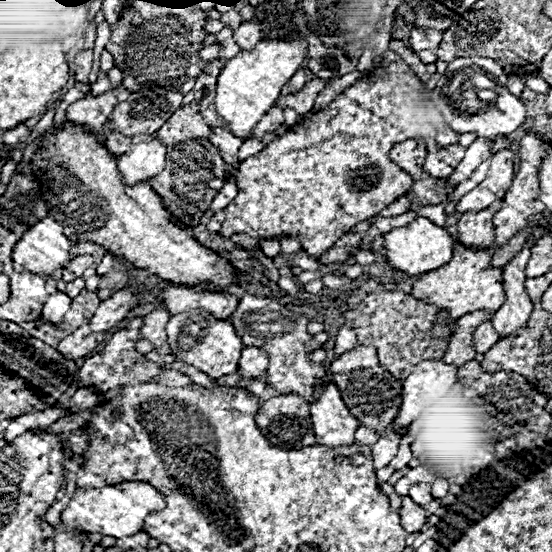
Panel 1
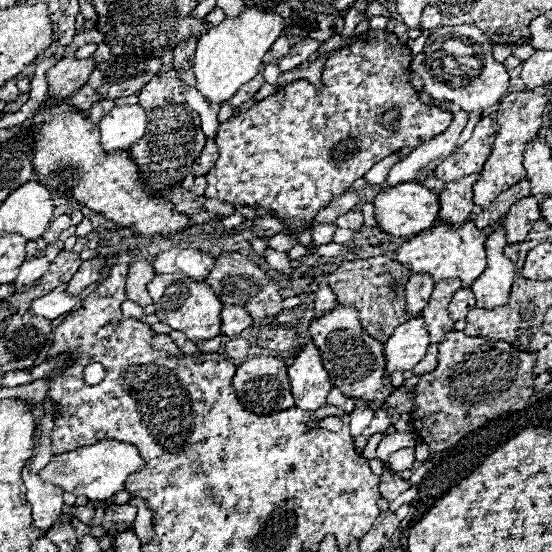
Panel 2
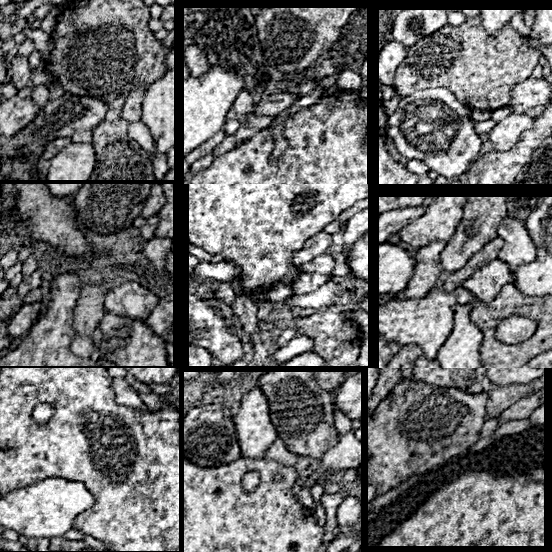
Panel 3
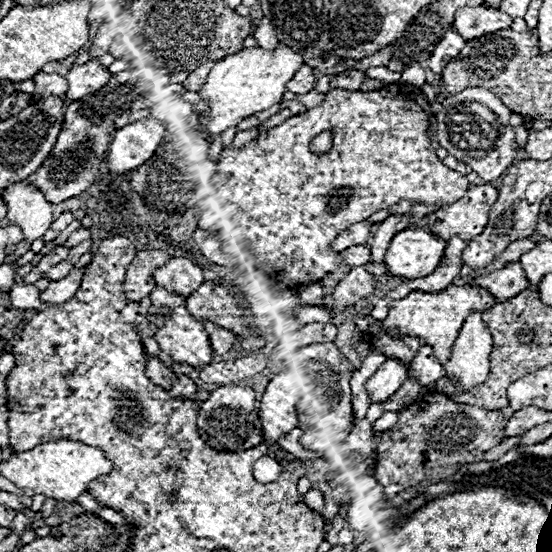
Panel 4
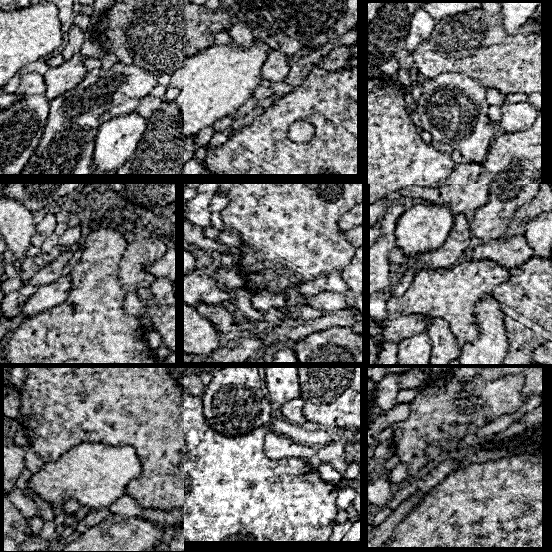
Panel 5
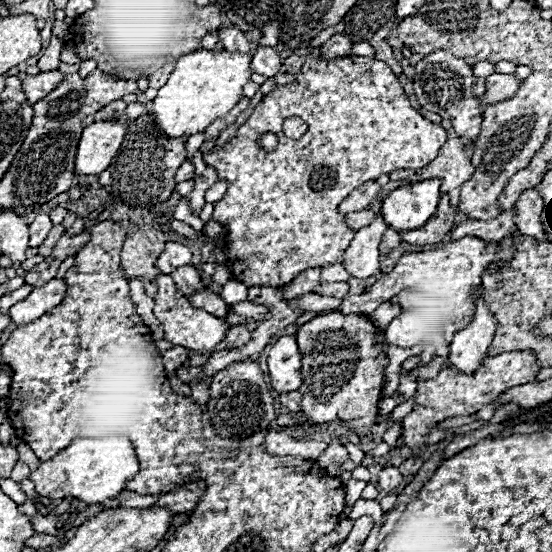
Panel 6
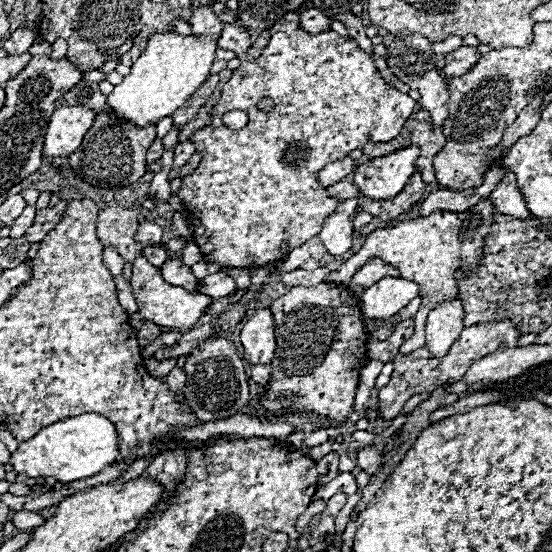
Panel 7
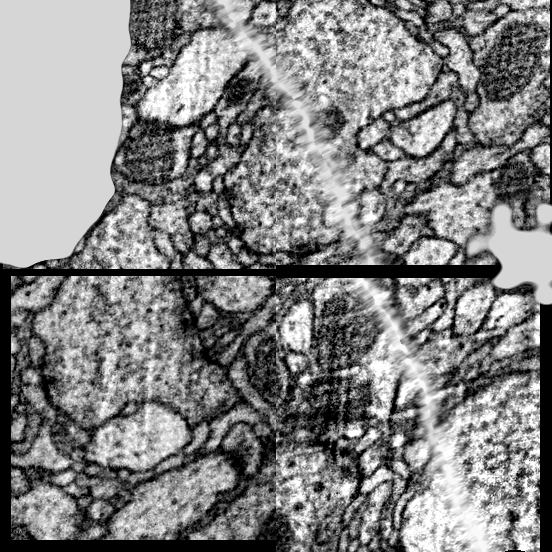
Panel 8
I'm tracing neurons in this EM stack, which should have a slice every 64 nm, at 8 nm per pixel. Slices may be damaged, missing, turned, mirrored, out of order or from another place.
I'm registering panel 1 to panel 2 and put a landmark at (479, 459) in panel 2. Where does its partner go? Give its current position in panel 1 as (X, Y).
(501, 492)

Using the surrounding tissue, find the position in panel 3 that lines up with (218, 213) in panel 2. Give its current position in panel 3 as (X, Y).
(165, 255)

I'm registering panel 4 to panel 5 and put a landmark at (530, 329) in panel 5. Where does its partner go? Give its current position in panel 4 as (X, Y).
(513, 361)

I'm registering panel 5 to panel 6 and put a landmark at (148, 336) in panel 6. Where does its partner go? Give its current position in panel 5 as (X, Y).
(147, 340)

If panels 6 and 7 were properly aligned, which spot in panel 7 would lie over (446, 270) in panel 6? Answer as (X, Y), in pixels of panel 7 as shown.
(419, 244)

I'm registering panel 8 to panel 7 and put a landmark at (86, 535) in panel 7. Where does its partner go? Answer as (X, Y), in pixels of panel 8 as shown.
(156, 523)

